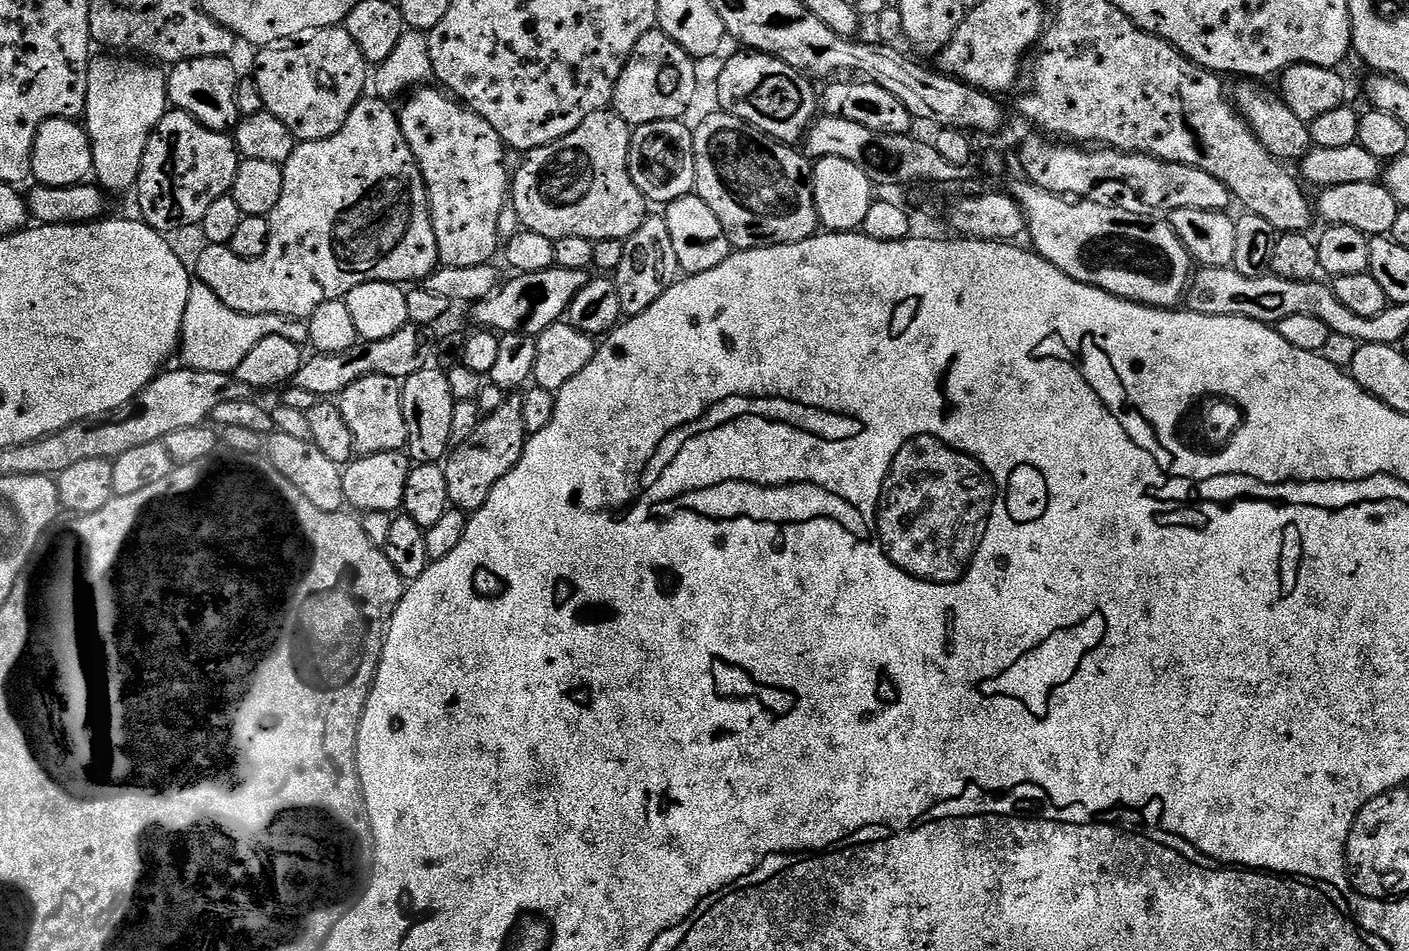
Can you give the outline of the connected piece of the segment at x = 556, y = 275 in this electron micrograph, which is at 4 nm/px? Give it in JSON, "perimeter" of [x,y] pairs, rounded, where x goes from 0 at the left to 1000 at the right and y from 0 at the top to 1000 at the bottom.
{"perimeter":[[[392,280],[385,285],[368,287],[363,292],[362,297],[358,300],[357,298],[348,311],[334,321],[334,328],[335,328],[335,334],[339,340],[339,344],[346,347],[351,346],[355,351],[371,349],[372,352],[383,352],[390,343],[395,341],[400,335],[407,312],[416,302],[420,290],[418,285],[402,284]]]}

